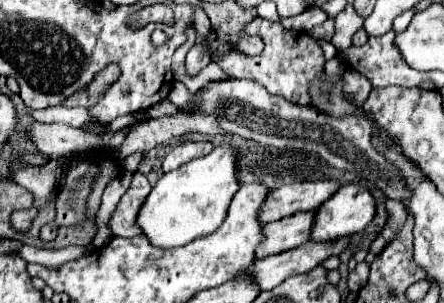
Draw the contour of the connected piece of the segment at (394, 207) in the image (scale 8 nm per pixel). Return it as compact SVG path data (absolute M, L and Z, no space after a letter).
M387 199L387 201L385 201L385 207L387 207L389 217L387 217L385 227L381 229L381 233L377 235L377 239L375 239L375 241L371 243L371 247L369 247L369 251L371 251L373 255L377 255L379 251L383 251L383 247L399 233L399 229L401 229L403 223L405 223L405 217L407 217L403 201L391 201L391 199Z

